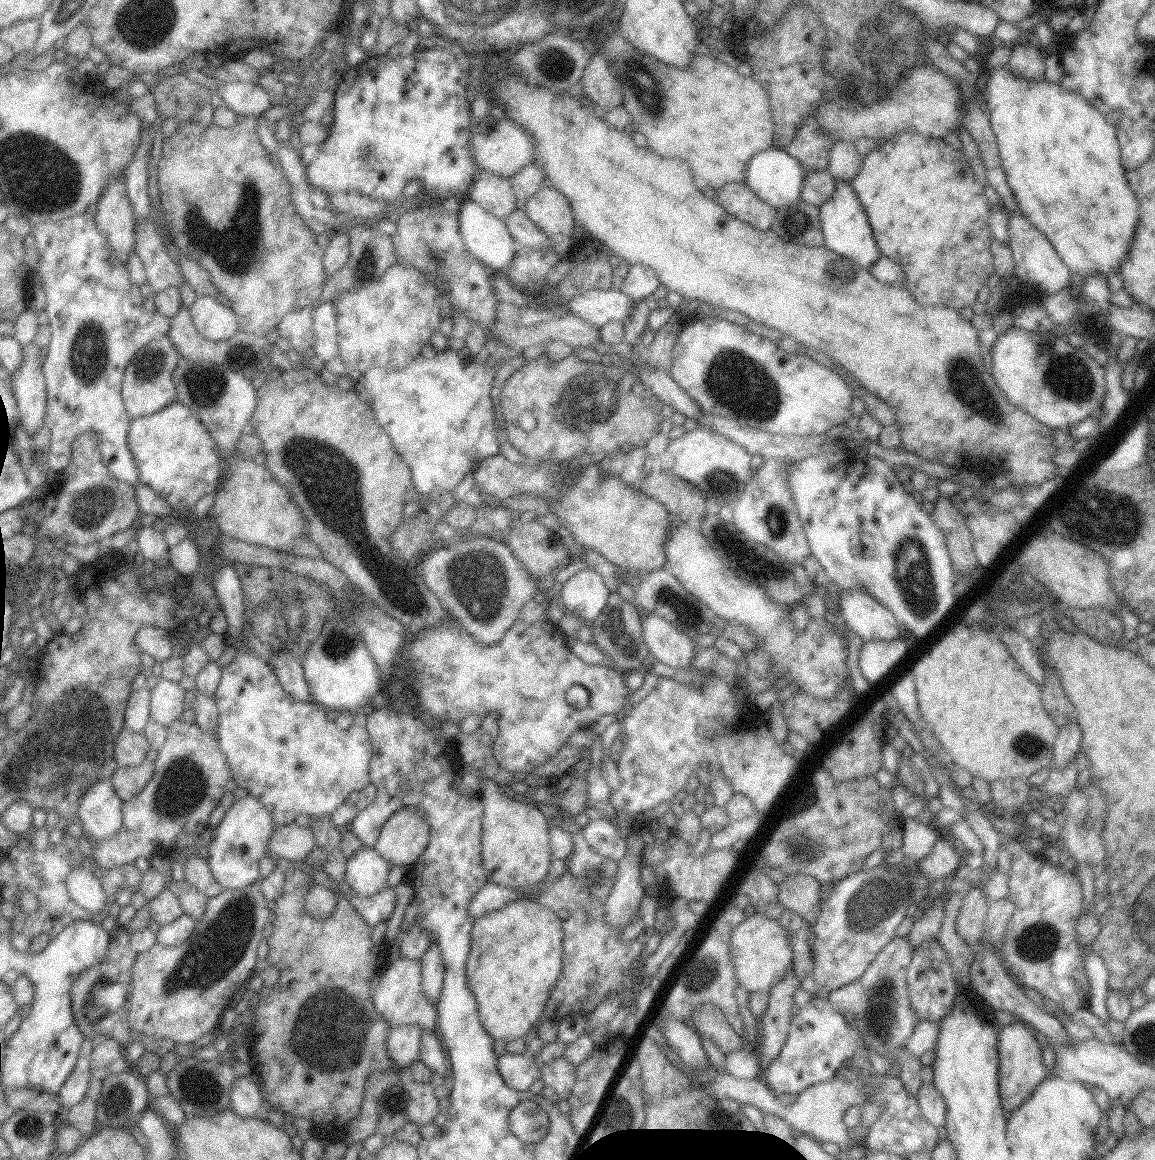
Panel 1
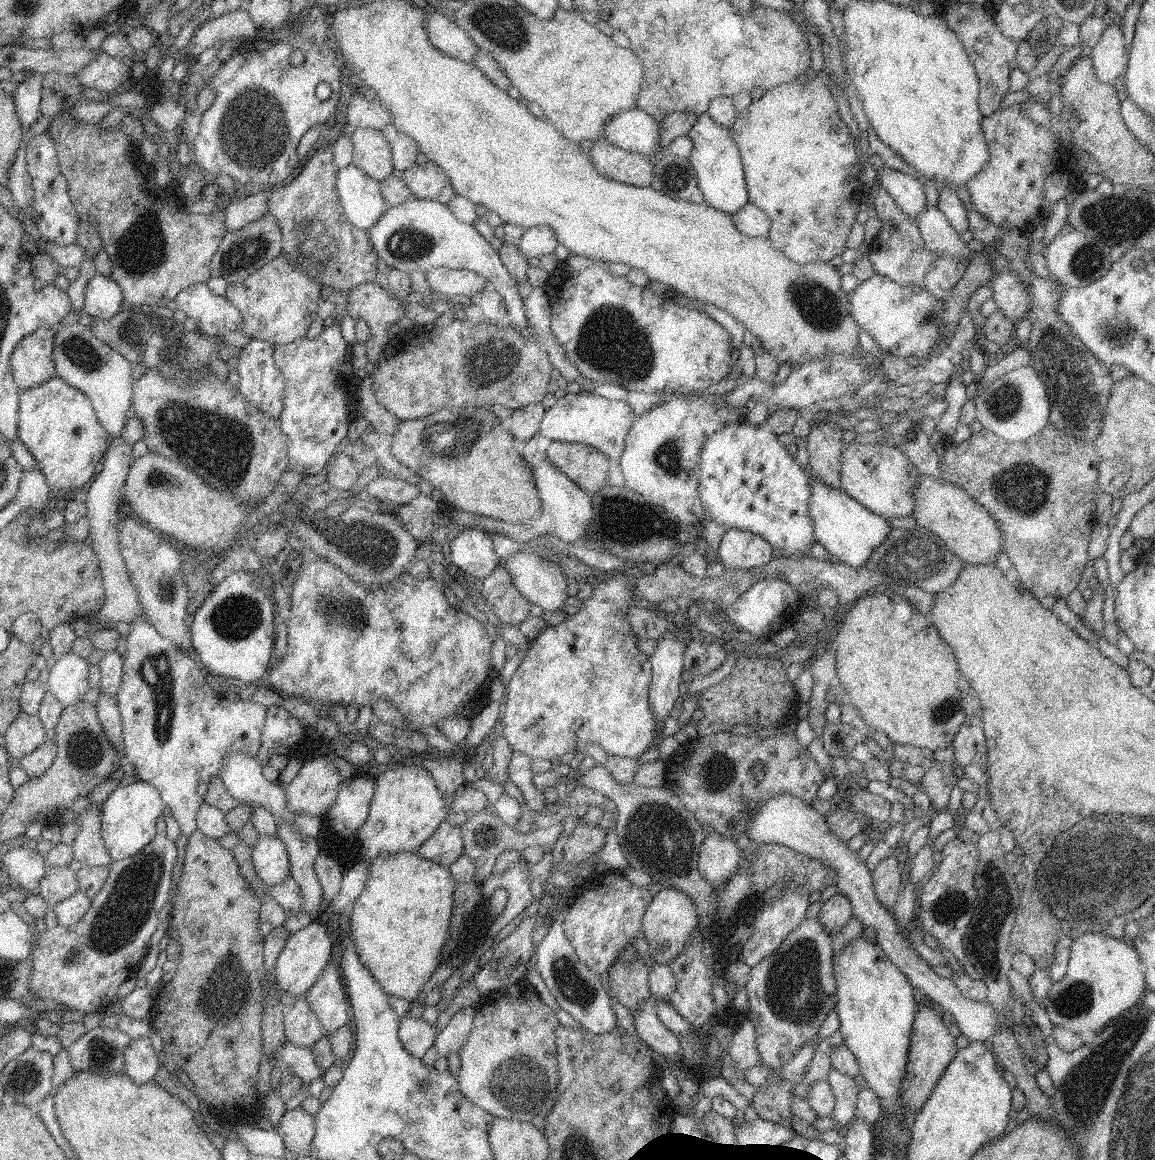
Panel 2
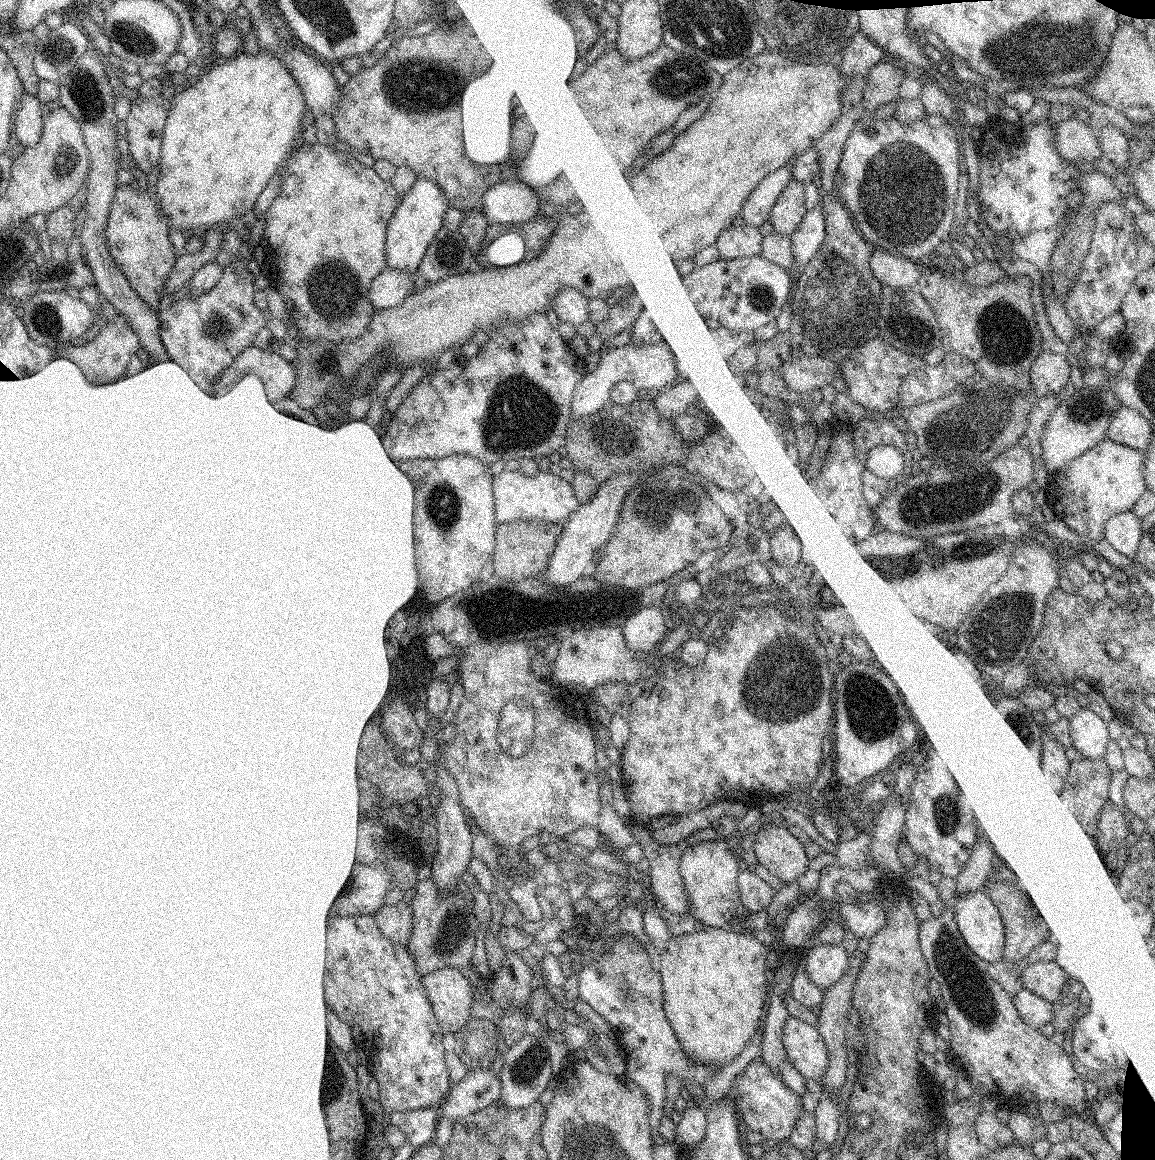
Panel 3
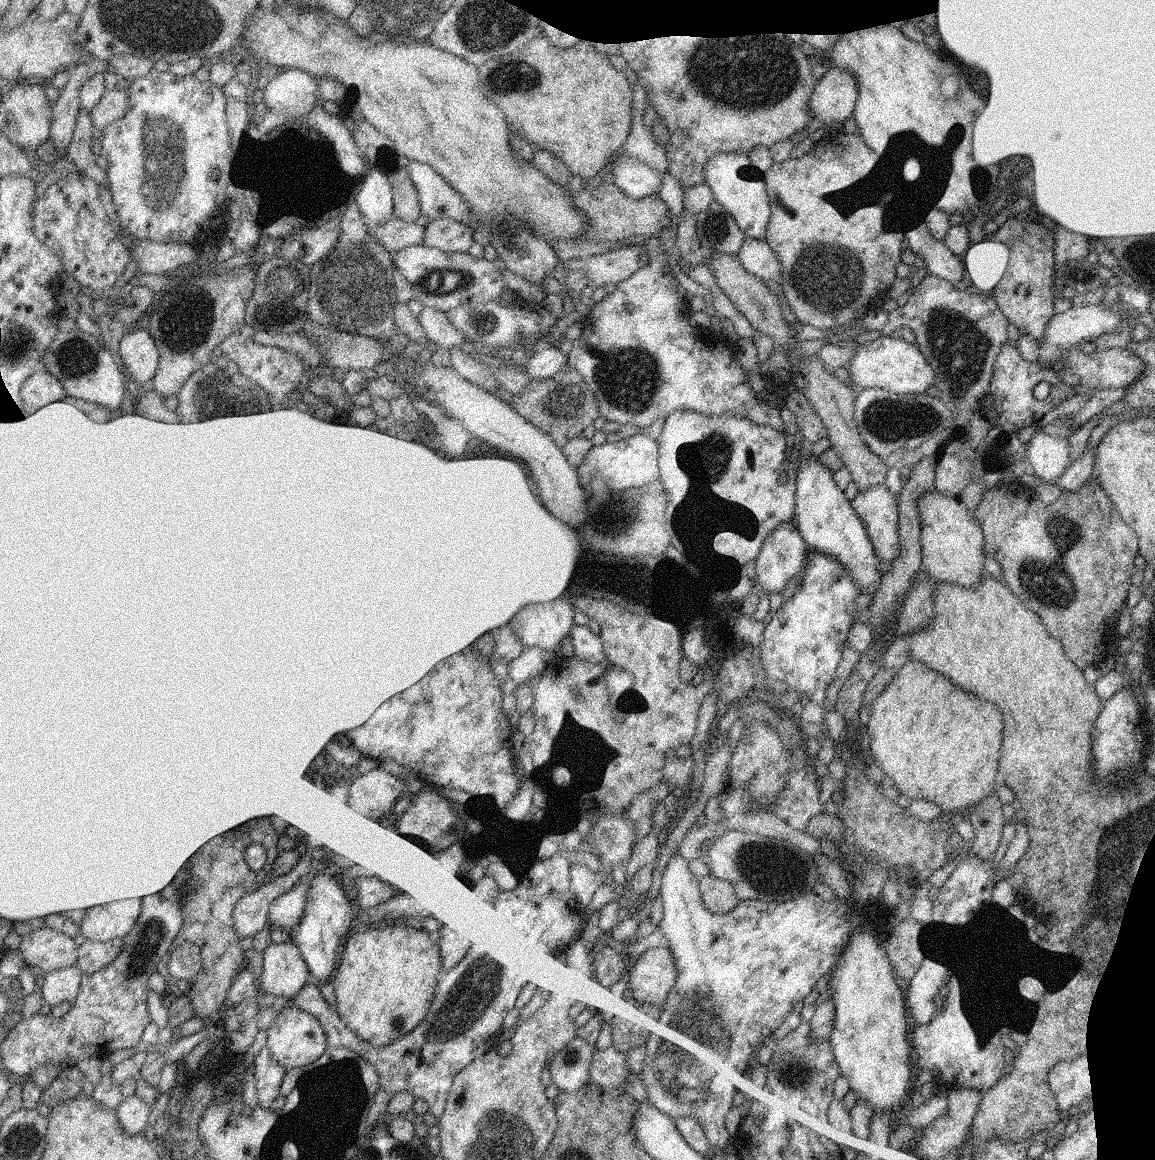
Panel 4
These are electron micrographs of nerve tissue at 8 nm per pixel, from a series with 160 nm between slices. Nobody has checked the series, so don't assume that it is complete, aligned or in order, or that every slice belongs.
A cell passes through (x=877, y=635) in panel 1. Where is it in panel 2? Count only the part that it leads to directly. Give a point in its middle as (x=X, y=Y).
(x=739, y=551)

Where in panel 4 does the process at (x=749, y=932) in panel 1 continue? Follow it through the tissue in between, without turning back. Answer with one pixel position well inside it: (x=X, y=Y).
(x=650, y=978)

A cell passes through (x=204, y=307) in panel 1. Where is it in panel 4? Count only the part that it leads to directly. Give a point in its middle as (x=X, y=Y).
(x=140, y=354)

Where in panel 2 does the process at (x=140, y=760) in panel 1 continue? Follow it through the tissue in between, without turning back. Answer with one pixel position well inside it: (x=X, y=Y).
(x=28, y=733)

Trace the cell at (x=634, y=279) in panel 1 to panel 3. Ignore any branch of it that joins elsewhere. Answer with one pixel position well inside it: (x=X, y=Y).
(x=572, y=307)

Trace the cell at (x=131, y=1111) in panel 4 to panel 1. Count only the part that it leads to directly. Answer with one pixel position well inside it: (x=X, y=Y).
(x=246, y=1101)

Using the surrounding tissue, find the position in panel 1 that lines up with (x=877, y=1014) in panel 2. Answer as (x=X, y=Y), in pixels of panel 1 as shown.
(x=966, y=1049)

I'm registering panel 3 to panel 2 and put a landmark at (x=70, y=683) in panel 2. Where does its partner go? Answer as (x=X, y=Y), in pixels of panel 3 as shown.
(x=1096, y=741)

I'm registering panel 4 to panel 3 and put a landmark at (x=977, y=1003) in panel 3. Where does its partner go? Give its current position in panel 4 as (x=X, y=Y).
(x=123, y=981)

